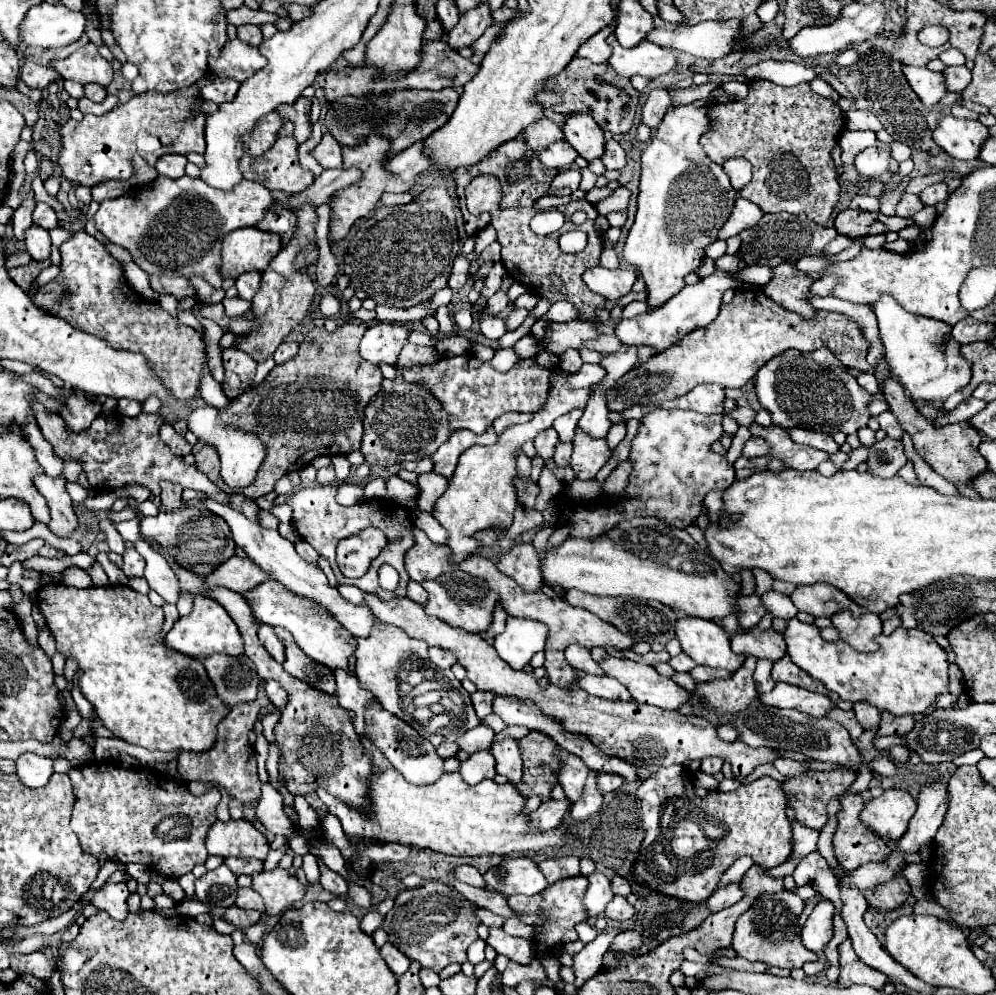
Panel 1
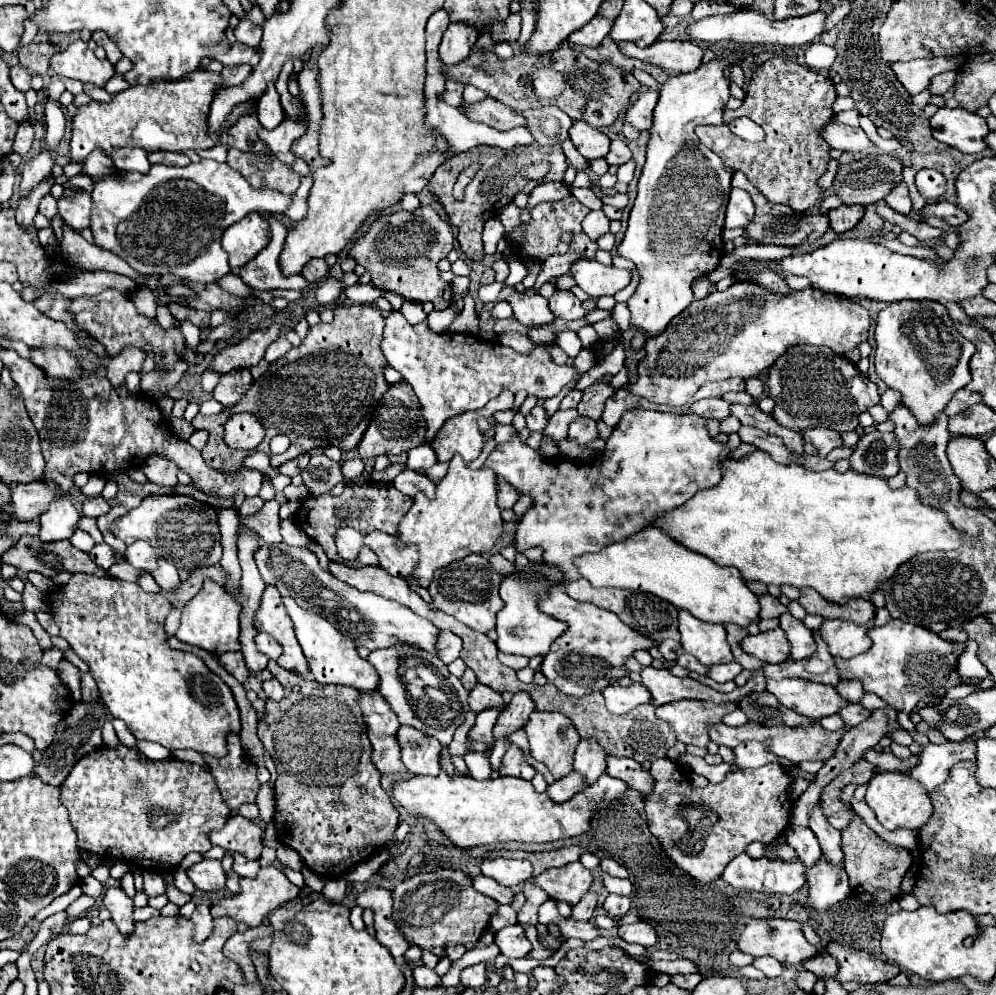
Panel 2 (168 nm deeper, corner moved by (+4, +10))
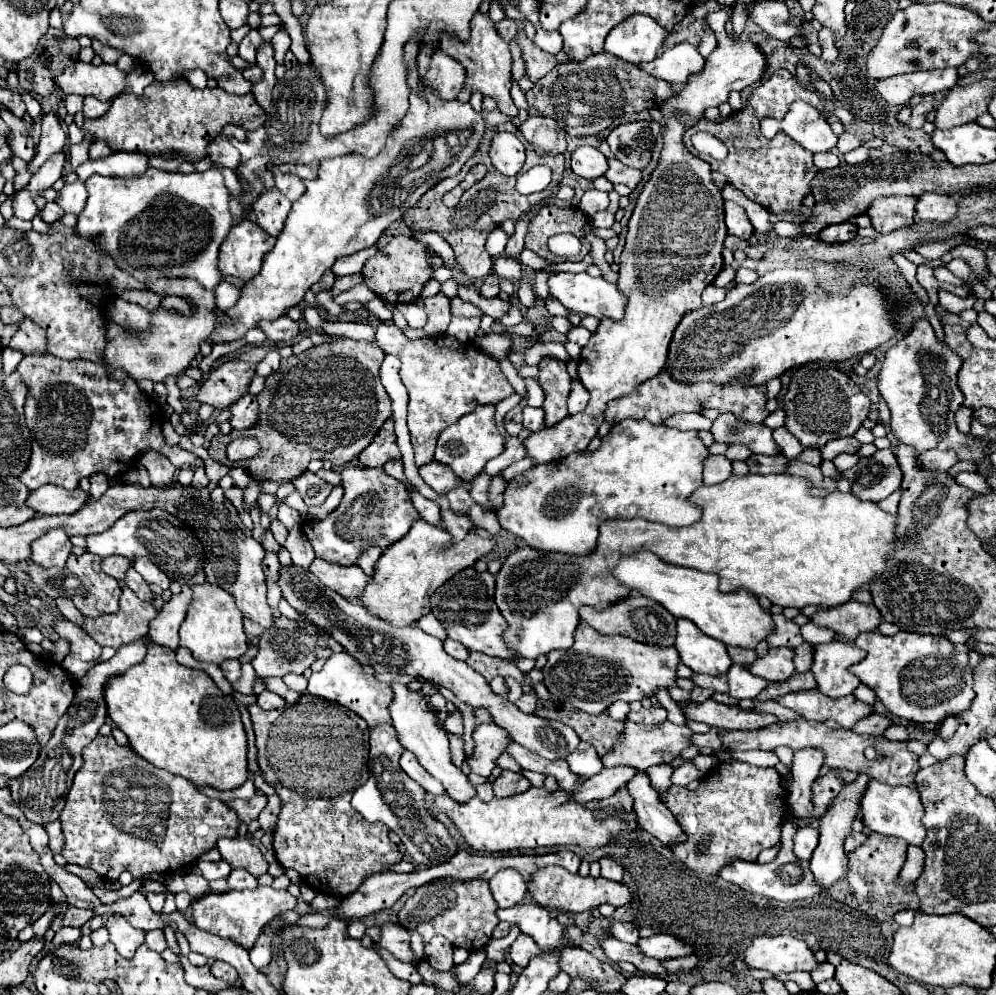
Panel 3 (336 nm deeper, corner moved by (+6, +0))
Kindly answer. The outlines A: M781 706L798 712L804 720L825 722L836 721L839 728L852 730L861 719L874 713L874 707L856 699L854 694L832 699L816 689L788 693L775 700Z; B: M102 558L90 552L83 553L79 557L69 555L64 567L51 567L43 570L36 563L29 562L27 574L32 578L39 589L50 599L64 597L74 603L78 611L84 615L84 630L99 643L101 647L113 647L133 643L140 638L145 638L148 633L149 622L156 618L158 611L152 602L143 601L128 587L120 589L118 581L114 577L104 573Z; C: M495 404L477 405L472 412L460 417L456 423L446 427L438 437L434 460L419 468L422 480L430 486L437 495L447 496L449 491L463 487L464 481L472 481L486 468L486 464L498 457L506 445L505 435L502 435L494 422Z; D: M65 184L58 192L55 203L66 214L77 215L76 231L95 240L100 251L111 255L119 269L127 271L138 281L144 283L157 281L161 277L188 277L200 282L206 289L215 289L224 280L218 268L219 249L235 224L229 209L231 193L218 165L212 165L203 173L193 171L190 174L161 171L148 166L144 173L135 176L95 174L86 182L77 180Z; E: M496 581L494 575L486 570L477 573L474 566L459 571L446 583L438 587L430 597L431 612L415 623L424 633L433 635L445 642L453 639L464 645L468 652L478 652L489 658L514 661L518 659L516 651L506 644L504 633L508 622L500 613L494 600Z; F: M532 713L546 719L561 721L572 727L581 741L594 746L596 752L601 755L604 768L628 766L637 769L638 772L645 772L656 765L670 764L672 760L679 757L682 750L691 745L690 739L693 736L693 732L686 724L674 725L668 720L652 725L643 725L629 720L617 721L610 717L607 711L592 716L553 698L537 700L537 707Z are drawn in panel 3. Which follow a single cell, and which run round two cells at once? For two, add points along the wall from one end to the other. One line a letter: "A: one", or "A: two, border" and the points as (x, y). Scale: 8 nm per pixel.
A: one
B: two, border (123, 590), (118, 599), (118, 608), (114, 612), (103, 613), (95, 618), (85, 618)
C: two, border (434, 460), (447, 464), (462, 482)
D: two, border (84, 182), (83, 185), (87, 196), (83, 208), (77, 215)
E: two, border (431, 611), (440, 624), (449, 637)
F: two, border (625, 721), (611, 749), (601, 756)

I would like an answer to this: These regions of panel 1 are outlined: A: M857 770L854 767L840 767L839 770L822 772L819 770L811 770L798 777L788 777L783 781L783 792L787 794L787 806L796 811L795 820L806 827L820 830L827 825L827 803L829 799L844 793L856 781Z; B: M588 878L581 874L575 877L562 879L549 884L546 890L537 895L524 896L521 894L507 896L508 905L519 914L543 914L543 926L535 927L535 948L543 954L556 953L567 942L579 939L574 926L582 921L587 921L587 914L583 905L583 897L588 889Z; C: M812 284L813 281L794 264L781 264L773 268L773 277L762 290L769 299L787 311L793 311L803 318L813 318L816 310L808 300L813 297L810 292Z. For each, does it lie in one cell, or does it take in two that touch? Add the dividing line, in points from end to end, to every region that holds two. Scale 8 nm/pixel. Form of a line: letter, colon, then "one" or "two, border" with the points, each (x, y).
A: one
B: one
C: one

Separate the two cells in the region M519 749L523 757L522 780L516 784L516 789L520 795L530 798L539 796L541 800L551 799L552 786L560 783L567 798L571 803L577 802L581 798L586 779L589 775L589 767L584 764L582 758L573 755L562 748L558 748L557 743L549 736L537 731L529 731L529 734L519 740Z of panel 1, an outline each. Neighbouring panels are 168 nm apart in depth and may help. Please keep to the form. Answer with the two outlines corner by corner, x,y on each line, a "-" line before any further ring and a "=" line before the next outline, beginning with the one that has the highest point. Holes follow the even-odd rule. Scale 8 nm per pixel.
530,730
519,740
519,749
523,757
523,775
516,789
526,798
551,799
550,793
557,783
559,771
557,743
544,733
=
562,748
558,749
557,756
559,759
557,783
562,785
565,798
571,803
577,802
582,796
589,775
589,767
584,764
582,758

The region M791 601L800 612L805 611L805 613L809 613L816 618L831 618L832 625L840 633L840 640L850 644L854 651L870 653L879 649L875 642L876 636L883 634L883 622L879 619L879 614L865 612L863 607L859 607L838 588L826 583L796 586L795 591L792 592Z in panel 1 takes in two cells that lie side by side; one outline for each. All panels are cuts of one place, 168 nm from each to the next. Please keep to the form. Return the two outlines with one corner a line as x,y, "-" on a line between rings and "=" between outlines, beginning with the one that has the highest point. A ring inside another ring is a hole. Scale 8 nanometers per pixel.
826,583
796,586
791,601
800,612
805,611
816,618
832,618
840,611
850,611
855,618
858,618
865,612
863,607
859,607
838,588
=
840,611
832,616
831,621
840,633
840,640
850,644
854,651
870,653
879,649
875,642
876,636
883,634
879,614
864,612
861,617
855,618
850,611

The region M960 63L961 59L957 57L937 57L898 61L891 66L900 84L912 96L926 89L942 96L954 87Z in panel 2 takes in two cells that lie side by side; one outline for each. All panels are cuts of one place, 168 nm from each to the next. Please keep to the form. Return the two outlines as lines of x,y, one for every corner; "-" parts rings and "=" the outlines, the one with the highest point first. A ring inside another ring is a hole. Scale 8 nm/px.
957,57
919,58
891,63
900,84
911,93
918,95
929,88
933,78
944,71
959,70
961,59
=
957,70
944,71
933,78
929,85
929,91
934,95
944,95
948,89
952,89
956,82

